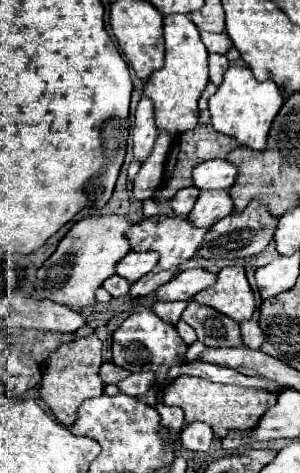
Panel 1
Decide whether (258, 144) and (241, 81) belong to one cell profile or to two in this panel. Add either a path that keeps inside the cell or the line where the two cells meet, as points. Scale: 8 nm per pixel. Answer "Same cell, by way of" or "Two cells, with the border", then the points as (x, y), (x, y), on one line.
Same cell, by way of (249, 112)

